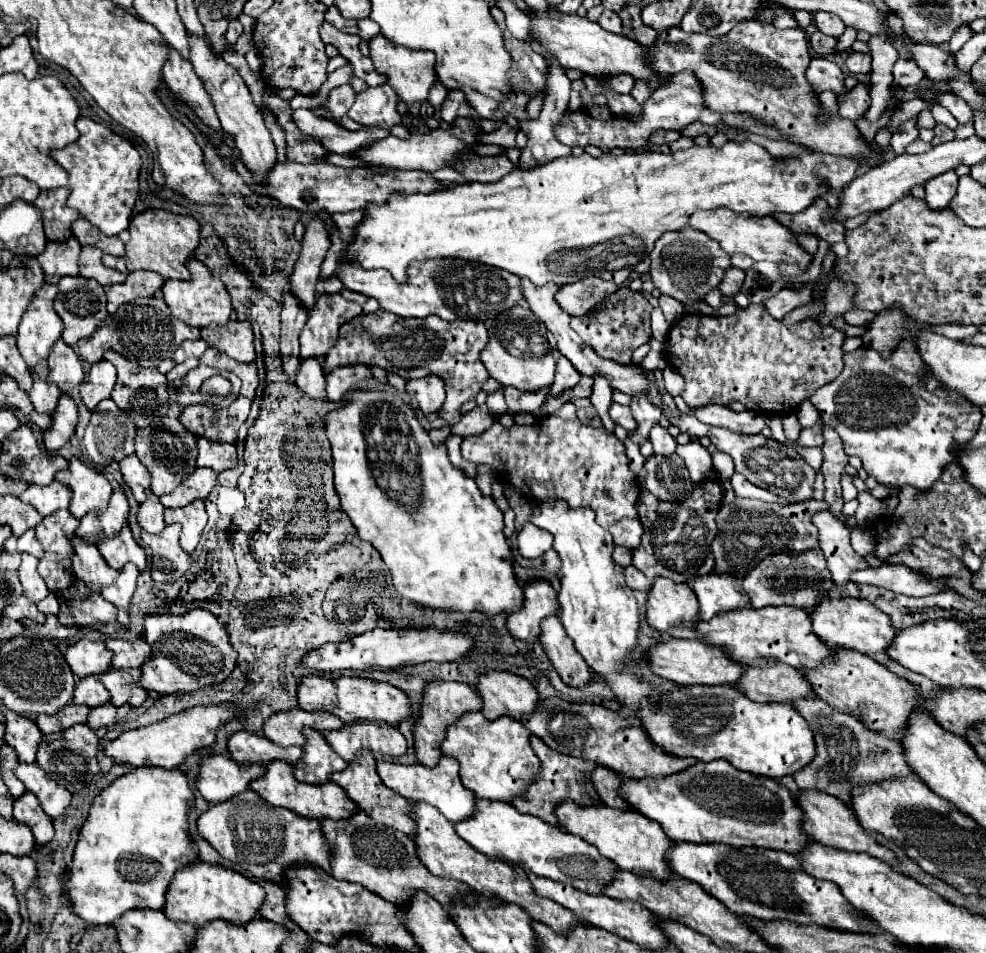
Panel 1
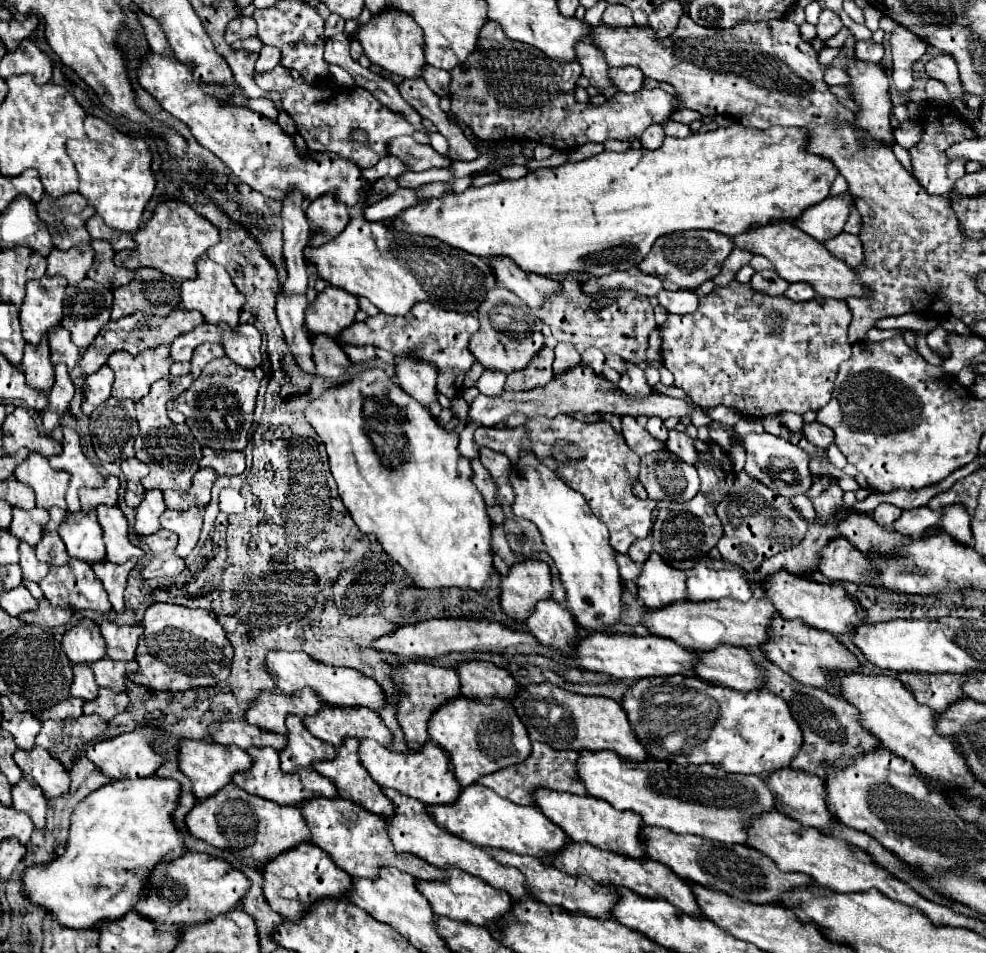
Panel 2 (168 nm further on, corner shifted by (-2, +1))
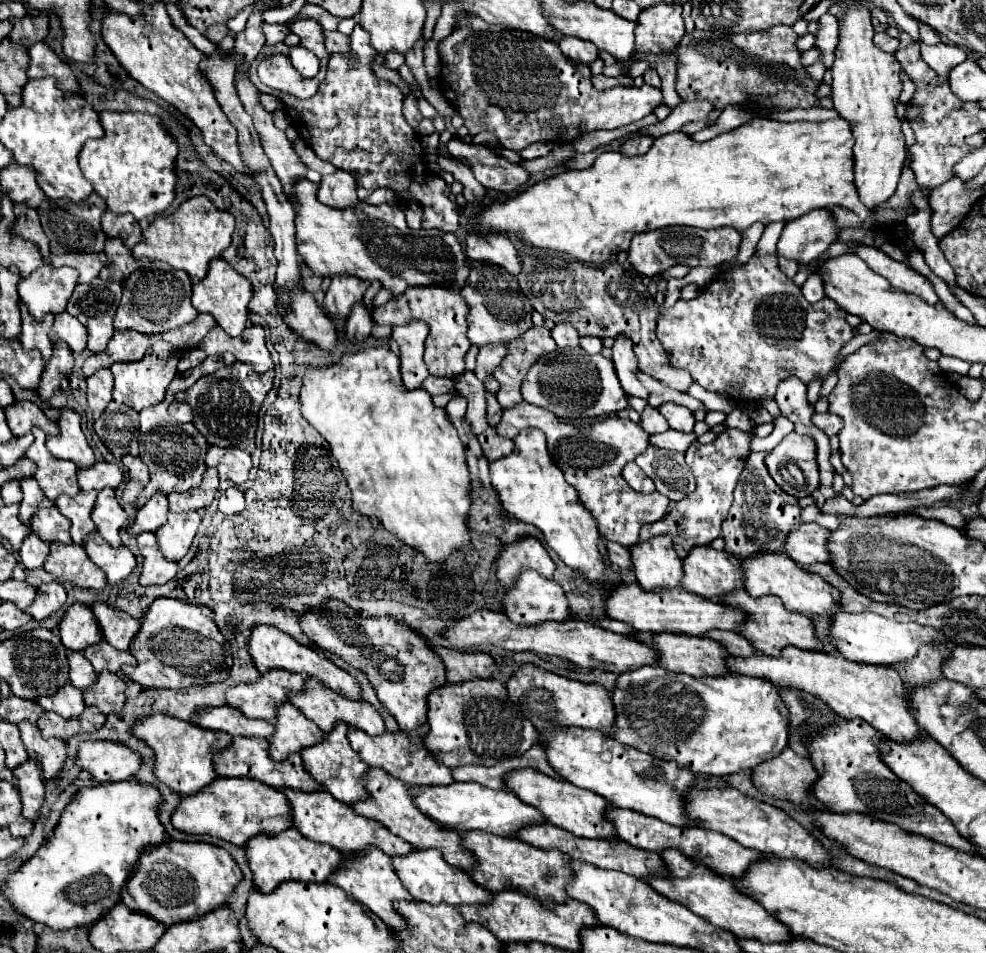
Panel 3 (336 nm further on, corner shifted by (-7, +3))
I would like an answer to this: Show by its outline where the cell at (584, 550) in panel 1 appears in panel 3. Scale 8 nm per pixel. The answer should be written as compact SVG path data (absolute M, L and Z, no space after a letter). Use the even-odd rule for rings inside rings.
M524 429L518 433L518 437L514 437L514 451L502 459L490 461L488 467L492 489L508 515L536 525L560 559L568 567L580 571L588 581L596 581L604 575L604 547L600 545L598 525L594 517L586 513L578 493L566 483L564 473L550 459L546 437L540 429Z

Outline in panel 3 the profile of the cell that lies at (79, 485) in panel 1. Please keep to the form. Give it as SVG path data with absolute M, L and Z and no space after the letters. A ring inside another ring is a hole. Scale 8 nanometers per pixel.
M62 407L58 427L60 433L56 437L46 437L50 453L60 459L72 459L78 467L94 465L94 453L80 429L80 415L68 407Z

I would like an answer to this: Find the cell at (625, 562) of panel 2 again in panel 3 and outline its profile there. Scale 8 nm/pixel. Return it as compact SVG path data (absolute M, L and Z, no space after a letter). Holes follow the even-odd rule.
M608 541L606 543L606 553L608 553L608 559L610 559L610 563L614 567L620 567L620 569L630 569L632 567L630 551L624 545L618 545L618 543Z

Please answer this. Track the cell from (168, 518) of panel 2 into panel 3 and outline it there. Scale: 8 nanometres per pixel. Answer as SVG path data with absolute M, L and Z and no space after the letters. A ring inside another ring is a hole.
M186 511L186 513L168 513L168 521L164 527L156 531L156 541L160 545L160 551L168 561L180 561L198 531L200 515L198 511Z

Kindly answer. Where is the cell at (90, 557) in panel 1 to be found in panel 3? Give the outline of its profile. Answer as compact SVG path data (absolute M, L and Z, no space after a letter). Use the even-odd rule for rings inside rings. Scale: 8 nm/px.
M78 493L74 497L58 497L58 501L54 501L54 505L58 507L58 511L62 511L70 521L72 521L72 527L70 527L70 535L74 539L74 543L82 543L82 539L88 535L88 533L94 533L96 527L90 519L90 511L94 507L94 501L96 501L96 495L98 493Z

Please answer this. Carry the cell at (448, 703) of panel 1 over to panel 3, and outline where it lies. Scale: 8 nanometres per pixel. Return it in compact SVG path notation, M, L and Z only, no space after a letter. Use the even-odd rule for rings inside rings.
M328 599L316 607L310 607L300 615L298 623L316 647L366 673L380 703L398 721L402 731L410 733L418 725L426 723L426 697L432 689L444 685L446 677L444 663L434 651L430 651L426 641L420 639L414 629L388 615L364 615L338 599Z

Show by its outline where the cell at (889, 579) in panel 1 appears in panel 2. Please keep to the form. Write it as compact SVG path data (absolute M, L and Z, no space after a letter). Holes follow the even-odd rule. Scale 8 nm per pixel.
M845 537L831 541L821 551L819 571L835 581L865 583L877 579L877 575L873 575L873 565L869 565L869 559L861 555L861 551L857 551Z

